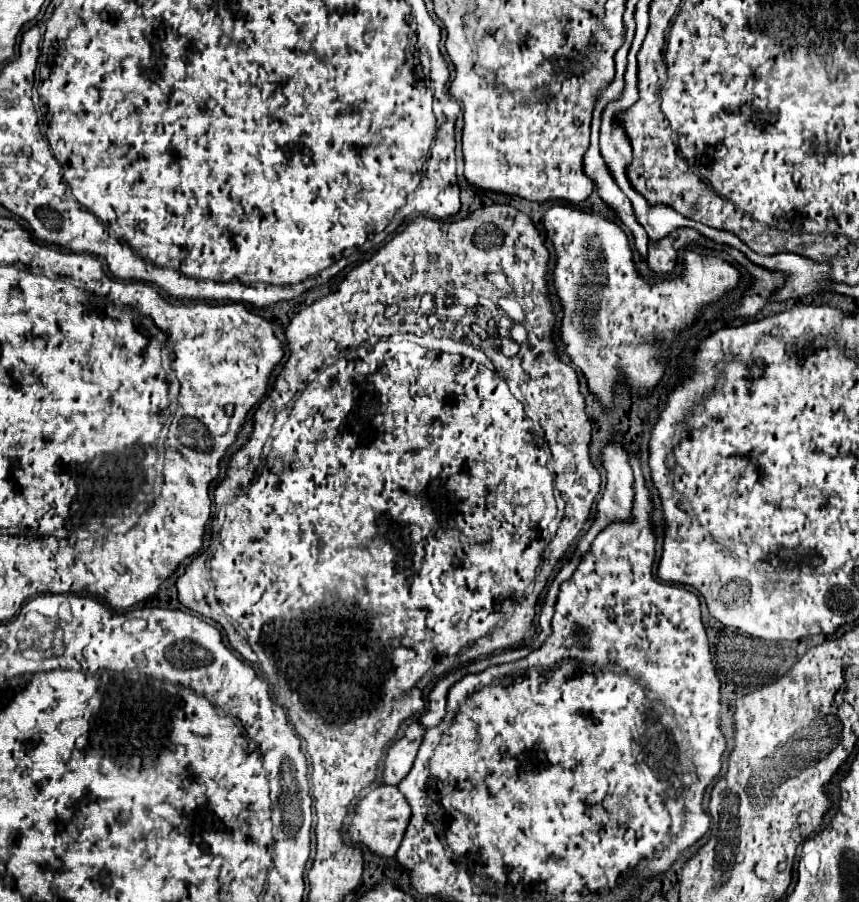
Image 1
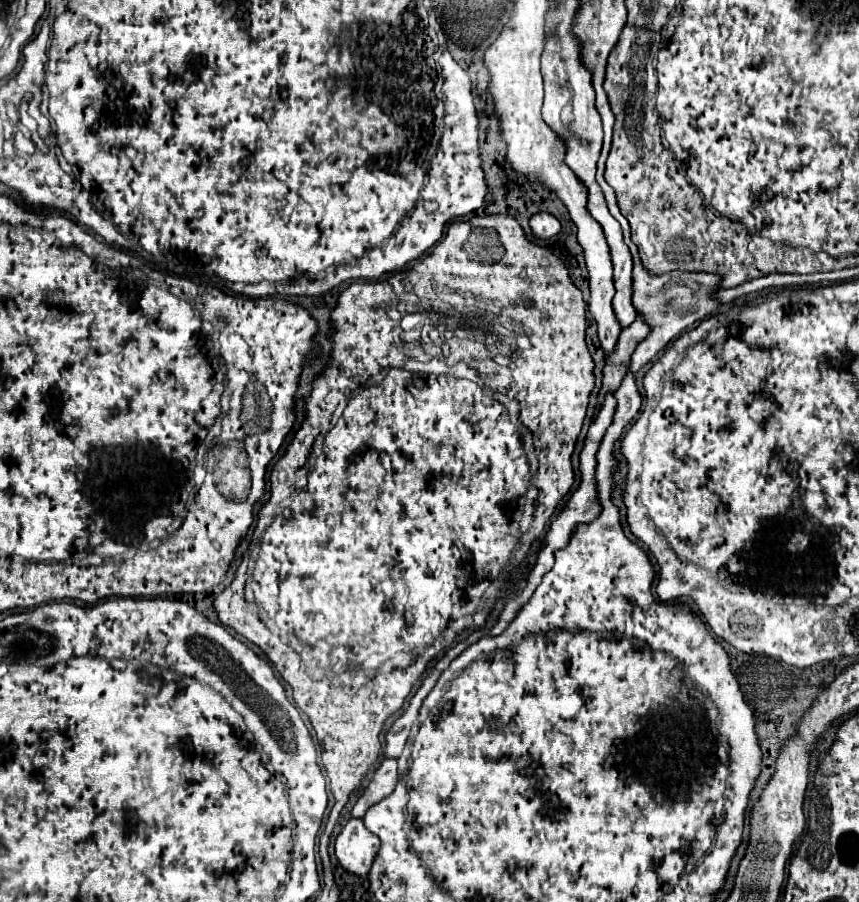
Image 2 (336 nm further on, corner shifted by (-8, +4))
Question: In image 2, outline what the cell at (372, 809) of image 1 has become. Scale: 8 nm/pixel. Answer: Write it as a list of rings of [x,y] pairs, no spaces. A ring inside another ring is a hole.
[[[351,818],[335,840],[335,856],[345,872],[355,876],[367,876],[371,860],[379,852],[379,838],[363,828],[361,820]]]

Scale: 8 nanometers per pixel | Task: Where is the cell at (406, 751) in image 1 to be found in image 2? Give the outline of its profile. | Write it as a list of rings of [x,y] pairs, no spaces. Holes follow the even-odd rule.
[[[383,760],[379,764],[379,768],[375,770],[373,780],[369,782],[365,792],[361,794],[361,798],[353,806],[351,816],[361,818],[367,812],[367,808],[371,808],[379,800],[383,800],[391,790],[395,790],[397,780],[399,780],[399,776],[397,776],[397,760]]]

